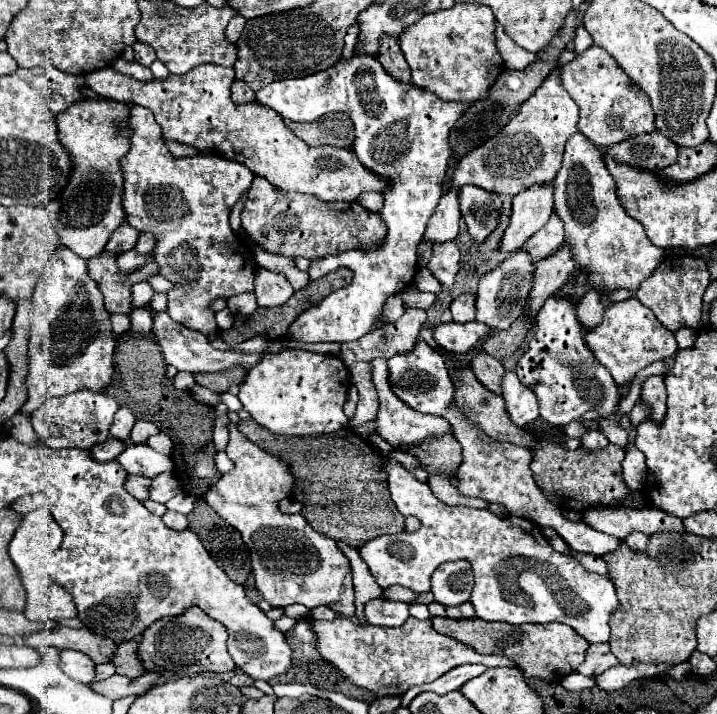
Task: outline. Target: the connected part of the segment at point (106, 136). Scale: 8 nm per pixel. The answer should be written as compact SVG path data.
M82 98L56 116L58 140L70 154L72 172L58 198L46 202L46 210L60 242L80 258L88 260L104 252L110 234L124 222L122 188L124 174L120 160L130 150L130 106L104 100Z

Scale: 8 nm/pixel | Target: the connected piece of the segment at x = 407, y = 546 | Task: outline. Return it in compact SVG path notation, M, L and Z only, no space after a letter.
M378 434L370 436L370 446L374 454L380 456L388 490L392 494L392 500L404 516L416 516L422 526L416 532L402 532L402 534L388 534L382 538L374 538L366 542L360 548L362 560L368 564L372 576L376 578L378 586L388 588L394 584L400 584L404 588L410 588L416 594L424 594L431 589L432 572L442 562L450 560L468 560L474 572L474 600L470 600L476 608L476 616L486 622L508 622L508 624L546 624L546 622L560 622L576 630L582 638L586 638L588 644L608 642L610 628L610 612L618 608L618 596L614 590L614 584L594 572L588 572L586 568L580 568L580 562L570 555L556 552L550 546L544 546L542 530L534 524L526 524L526 518L522 524L514 522L512 518L500 518L492 514L490 510L478 510L478 508L454 508L444 502L440 502L428 484L418 482L402 464L394 462L388 454L394 450L390 442L380 438Z

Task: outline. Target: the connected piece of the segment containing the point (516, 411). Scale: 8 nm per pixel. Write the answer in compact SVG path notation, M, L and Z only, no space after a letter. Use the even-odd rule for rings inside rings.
M506 372L506 378L502 378L502 390L504 390L502 396L506 400L506 410L510 418L516 422L516 426L526 426L540 416L534 392L522 386L514 372Z

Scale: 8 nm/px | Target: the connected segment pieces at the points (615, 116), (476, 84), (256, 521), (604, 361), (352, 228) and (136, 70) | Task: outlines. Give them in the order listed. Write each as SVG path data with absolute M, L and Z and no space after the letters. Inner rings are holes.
M590 46L572 62L560 66L560 80L570 98L580 108L578 130L598 148L606 148L638 134L654 132L654 110L644 90L630 84L626 72L600 46Z
M472 2L436 10L408 26L398 40L412 68L412 82L438 94L442 100L476 102L484 98L494 78L504 70L504 62L494 44L494 20L486 4Z
M230 424L228 428L230 428L230 442L228 442L226 454L236 464L236 468L230 474L224 474L204 494L204 500L208 506L214 508L214 512L220 518L224 518L230 526L234 526L240 532L242 540L250 548L256 588L260 590L264 600L268 600L272 606L286 608L290 604L302 604L310 610L316 606L326 606L344 618L352 618L354 616L354 586L352 586L352 570L350 570L348 558L338 550L334 540L318 534L316 530L310 530L310 526L306 526L306 520L302 520L300 514L280 512L278 508L280 498L290 496L290 474L286 474L286 466L282 466L278 458L270 458L270 454L266 454L262 448L248 442L246 436L238 432L236 424Z
M638 298L610 304L604 312L602 324L594 330L584 332L584 342L590 346L598 362L610 370L616 384L630 382L638 370L656 360L668 360L678 352L674 334L666 330L658 322L658 318L646 306L642 306L642 302L638 302Z
M254 178L252 188L248 190L248 200L242 208L242 228L246 234L262 246L270 254L282 254L288 258L308 258L308 260L320 260L330 254L340 254L346 250L376 250L382 246L382 238L386 238L386 224L380 218L380 214L366 210L358 202L322 202L320 198L312 198L310 194L290 194L284 190L278 190L266 182L266 178Z
M118 58L112 66L110 66L112 70L116 70L116 72L120 72L120 74L126 74L126 76L132 76L132 78L138 78L138 80L152 80L154 76L152 76L152 72L146 68L146 66L142 66L142 64L138 64L138 62L128 62L128 60L124 60L124 58Z

